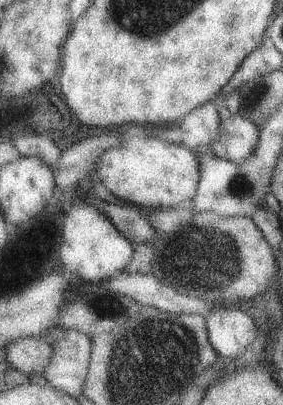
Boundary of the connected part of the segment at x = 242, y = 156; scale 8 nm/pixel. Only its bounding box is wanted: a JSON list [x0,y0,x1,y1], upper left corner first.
[215,115,261,165]

